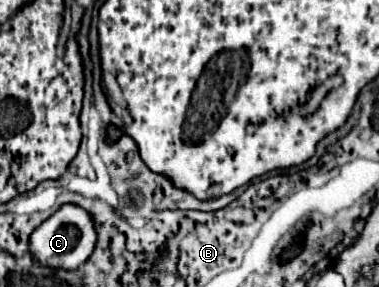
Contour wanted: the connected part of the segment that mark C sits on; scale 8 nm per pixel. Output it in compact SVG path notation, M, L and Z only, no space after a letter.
M65 203L61 205L49 219L45 219L31 235L29 247L31 255L37 263L43 263L45 267L59 267L59 269L77 269L81 267L93 253L97 243L97 231L95 223L89 211L85 211L79 205Z

